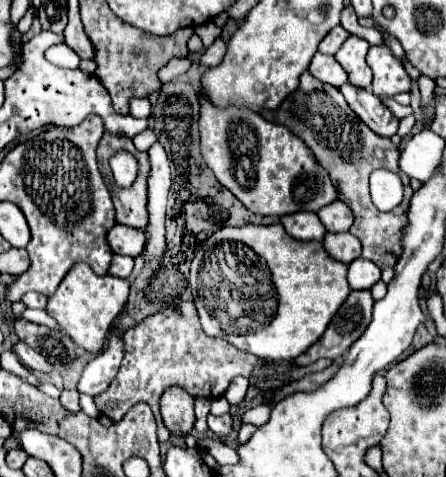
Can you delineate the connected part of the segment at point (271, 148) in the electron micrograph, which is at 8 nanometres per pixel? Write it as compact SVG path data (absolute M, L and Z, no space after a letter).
M199 97L201 103L201 119L199 119L199 135L201 135L201 153L209 169L215 173L217 181L227 187L249 211L257 215L289 215L297 211L319 211L323 205L329 205L337 199L337 191L329 181L329 175L317 159L313 157L311 149L289 129L265 121L259 113L251 113L251 109L217 109L209 105L207 99Z

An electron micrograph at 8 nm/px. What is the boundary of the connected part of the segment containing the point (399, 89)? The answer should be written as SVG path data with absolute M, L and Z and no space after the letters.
M385 43L369 49L367 65L373 71L373 93L377 97L393 97L411 89L409 73Z

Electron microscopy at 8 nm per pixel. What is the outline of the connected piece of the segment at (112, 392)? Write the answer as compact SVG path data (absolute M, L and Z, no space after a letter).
M191 301L181 303L177 309L155 313L145 321L129 327L123 333L123 339L125 357L119 367L119 373L111 381L109 389L95 397L95 405L111 421L119 421L129 407L133 407L139 401L145 401L153 409L159 441L167 441L171 435L159 415L159 397L163 389L167 389L169 385L181 385L187 393L195 397L199 395L217 399L227 391L233 377L251 377L253 369L261 365L259 357L235 349L225 339L207 337L201 329L197 309Z

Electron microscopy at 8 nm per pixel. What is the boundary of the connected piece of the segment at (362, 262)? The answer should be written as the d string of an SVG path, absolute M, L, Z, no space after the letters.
M363 257L349 263L351 289L371 289L381 279L381 269Z

